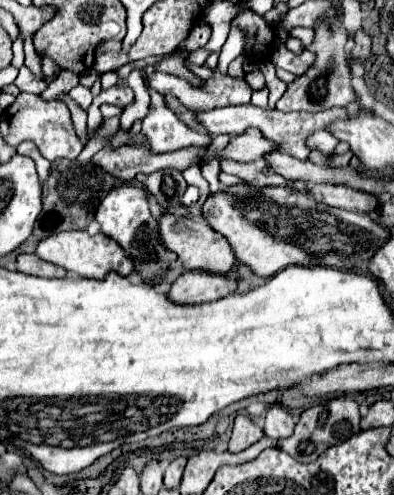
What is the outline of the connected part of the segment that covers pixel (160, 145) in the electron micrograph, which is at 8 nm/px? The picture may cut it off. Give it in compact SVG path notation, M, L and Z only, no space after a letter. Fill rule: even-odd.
M147 86L151 96L151 106L147 116L143 118L141 134L147 138L143 146L151 150L151 154L165 154L171 150L181 150L187 146L207 146L211 142L209 136L197 134L187 128L163 102L161 94L155 94L151 86Z

